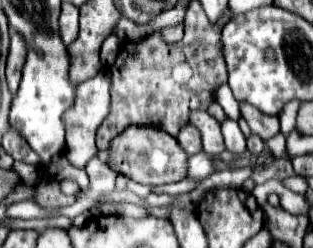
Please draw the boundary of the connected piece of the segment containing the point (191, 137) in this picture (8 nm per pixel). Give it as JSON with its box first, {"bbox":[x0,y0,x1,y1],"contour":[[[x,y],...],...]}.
{"bbox":[176,124,202,156],"contour":[[[186,124],[176,138],[178,138],[178,142],[182,142],[182,148],[184,148],[190,156],[192,156],[192,154],[198,154],[198,152],[202,150],[200,132],[198,132],[192,124]]]}

